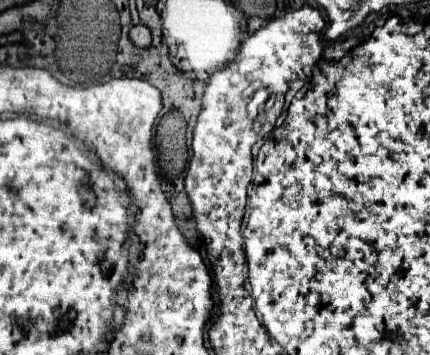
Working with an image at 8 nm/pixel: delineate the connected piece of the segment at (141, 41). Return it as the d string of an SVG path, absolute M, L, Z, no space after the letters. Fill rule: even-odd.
M138 24L138 26L132 26L130 28L130 40L134 42L134 46L138 48L150 48L150 30L144 26L144 24Z

